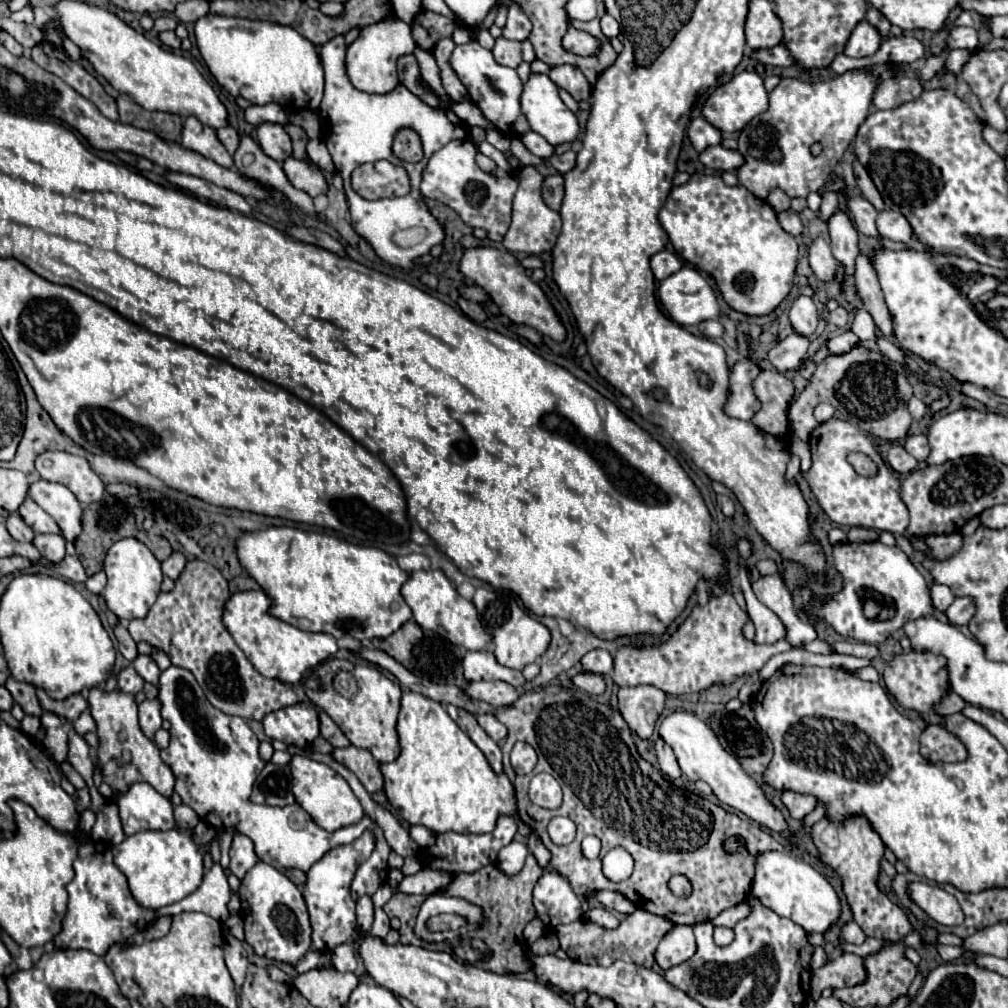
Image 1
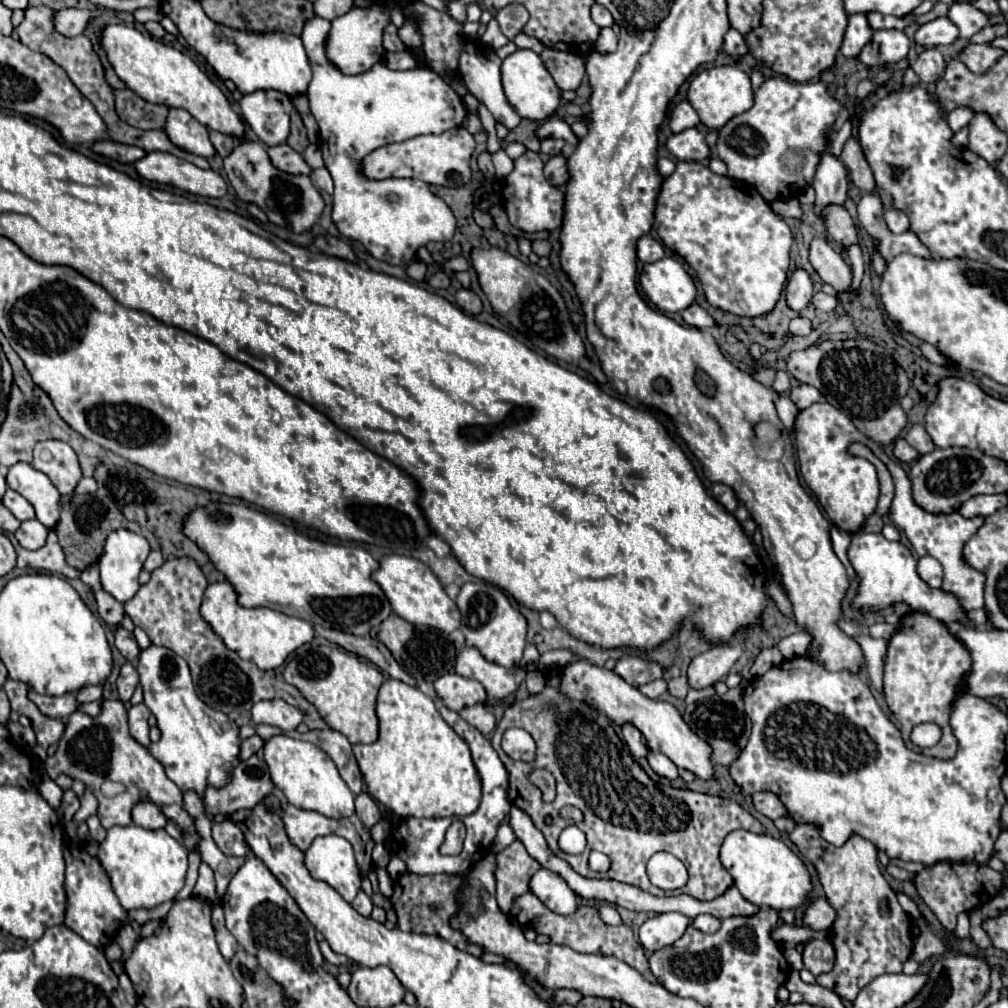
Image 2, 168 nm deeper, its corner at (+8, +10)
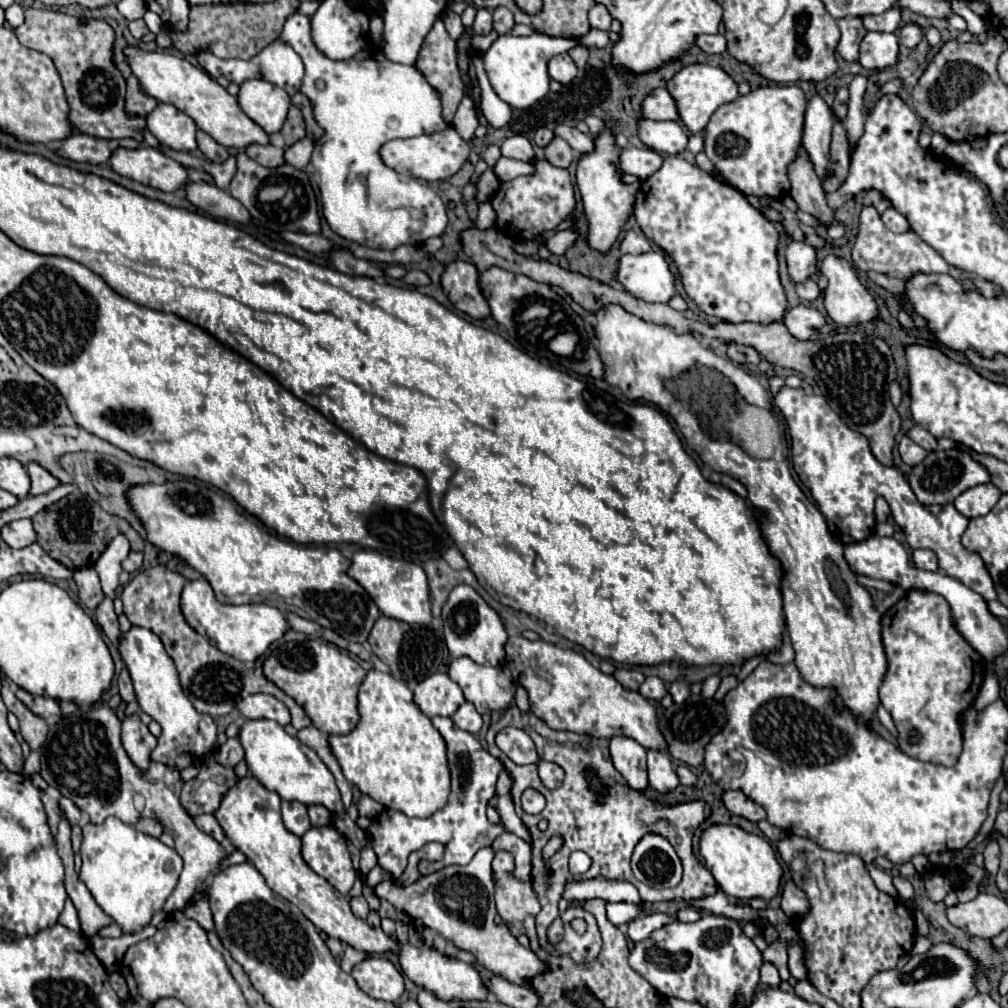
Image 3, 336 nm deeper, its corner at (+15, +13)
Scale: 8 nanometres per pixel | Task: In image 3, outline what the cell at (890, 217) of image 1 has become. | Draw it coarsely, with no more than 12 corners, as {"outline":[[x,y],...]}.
{"outline":[[894,208],[882,212],[882,222],[892,232],[908,232],[908,220]]}

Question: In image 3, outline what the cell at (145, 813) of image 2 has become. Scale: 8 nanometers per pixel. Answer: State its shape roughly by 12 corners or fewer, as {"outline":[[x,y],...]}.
{"outline":[[140,818],[134,826],[144,834],[158,838],[162,824],[154,818]]}

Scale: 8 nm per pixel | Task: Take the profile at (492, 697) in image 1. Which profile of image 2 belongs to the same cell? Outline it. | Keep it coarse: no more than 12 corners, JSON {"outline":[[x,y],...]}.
{"outline":[[447,673],[433,683],[451,711],[485,703],[475,679]]}

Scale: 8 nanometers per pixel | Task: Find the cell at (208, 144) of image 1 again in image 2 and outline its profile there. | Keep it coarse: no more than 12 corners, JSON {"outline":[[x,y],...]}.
{"outline":[[169,109],[165,133],[183,151],[213,157],[205,125]]}

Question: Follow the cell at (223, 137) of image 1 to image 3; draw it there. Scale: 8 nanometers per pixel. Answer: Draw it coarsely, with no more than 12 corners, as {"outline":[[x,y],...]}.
{"outline":[[198,130],[198,148],[212,162],[224,162],[228,148]]}

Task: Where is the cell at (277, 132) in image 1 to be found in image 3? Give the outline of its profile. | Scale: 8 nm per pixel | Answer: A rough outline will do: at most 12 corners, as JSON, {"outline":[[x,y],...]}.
{"outline":[[266,80],[240,84],[238,104],[266,134],[280,132],[290,96]]}

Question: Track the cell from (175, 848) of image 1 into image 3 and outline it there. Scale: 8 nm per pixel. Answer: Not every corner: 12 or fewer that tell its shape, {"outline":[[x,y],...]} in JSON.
{"outline":[[114,816],[84,826],[80,880],[126,934],[178,884],[178,852]]}

